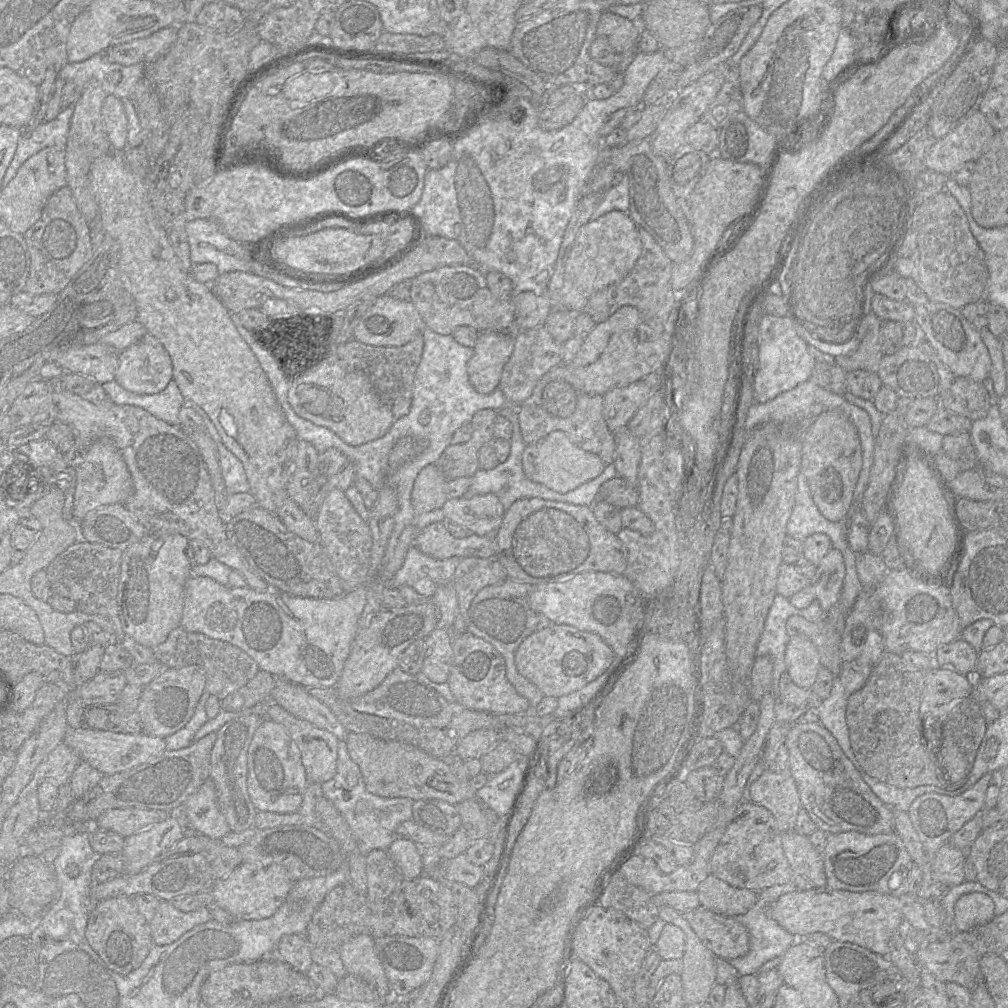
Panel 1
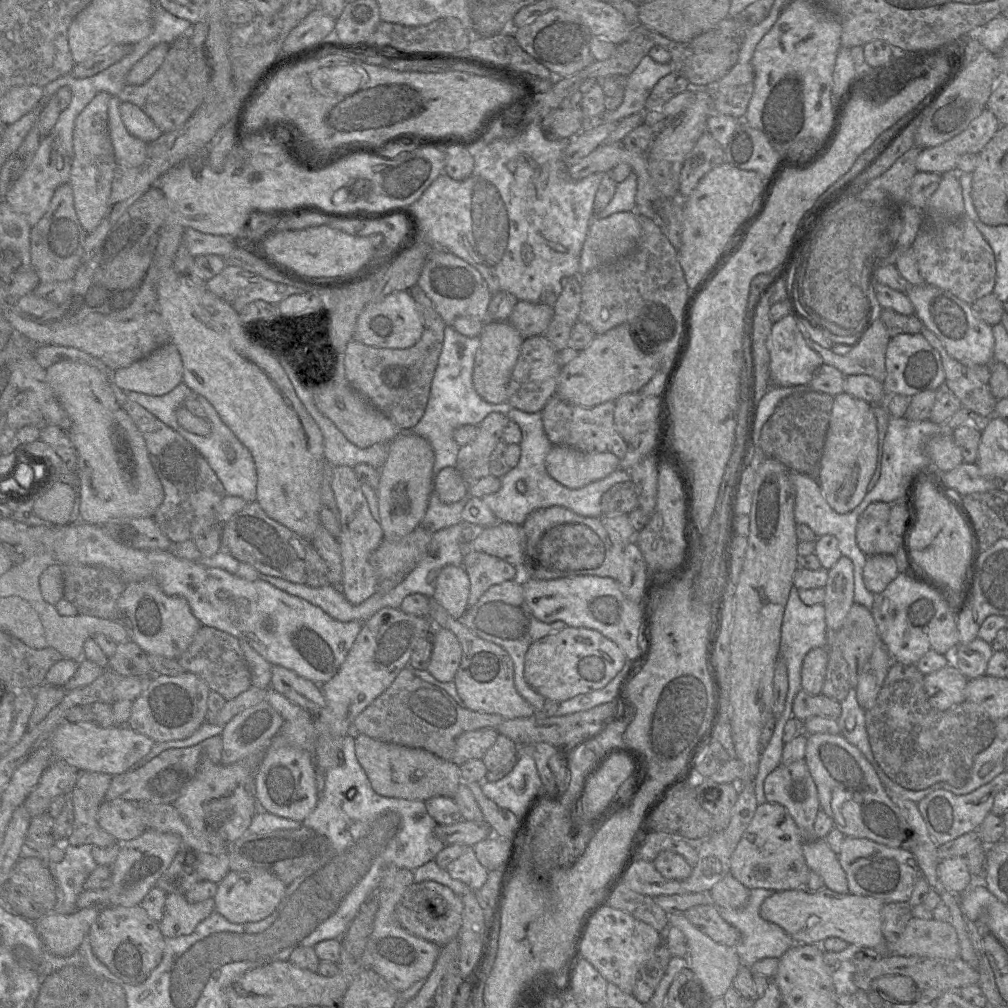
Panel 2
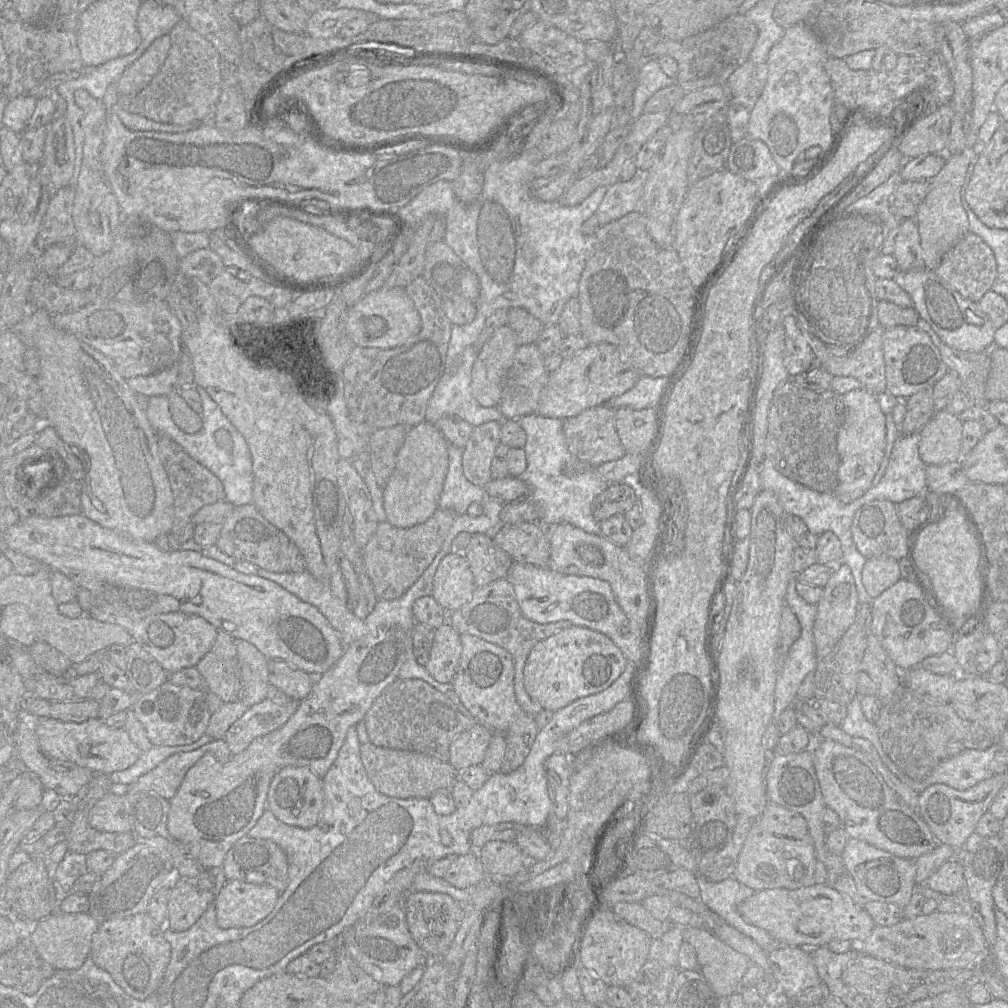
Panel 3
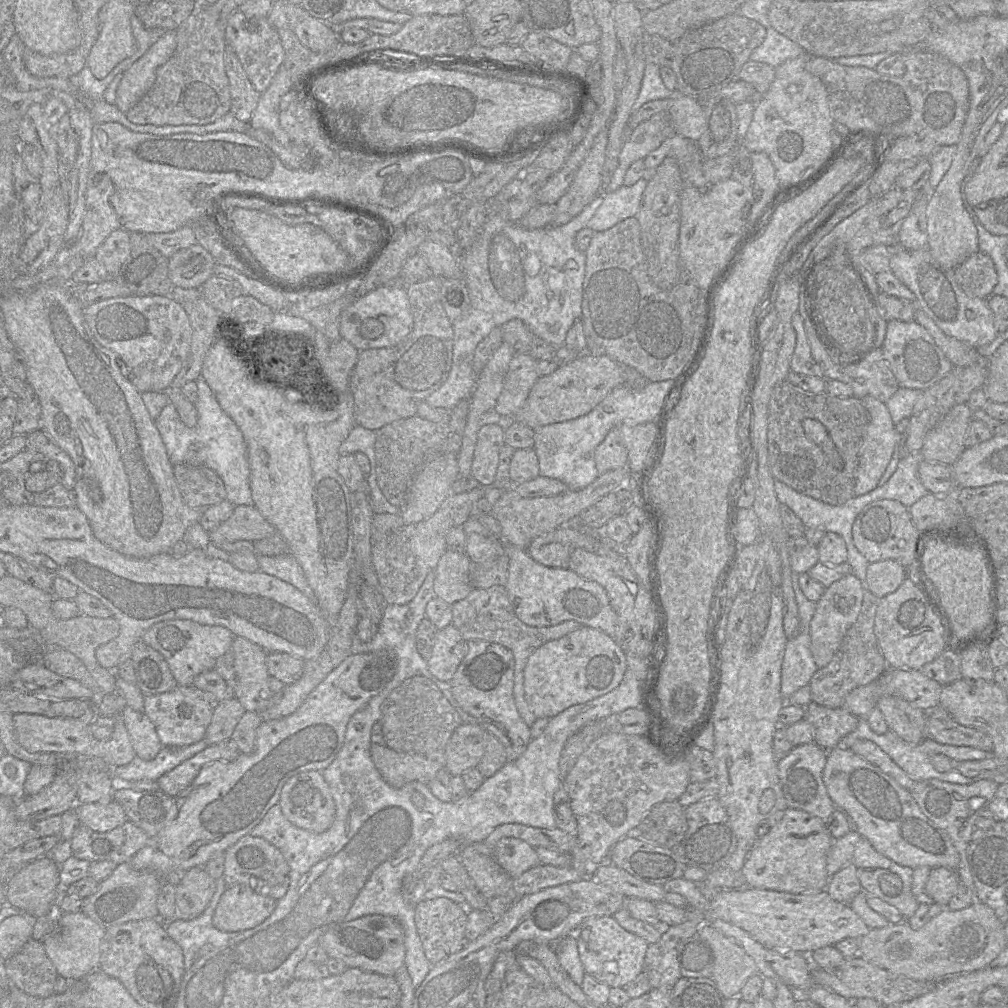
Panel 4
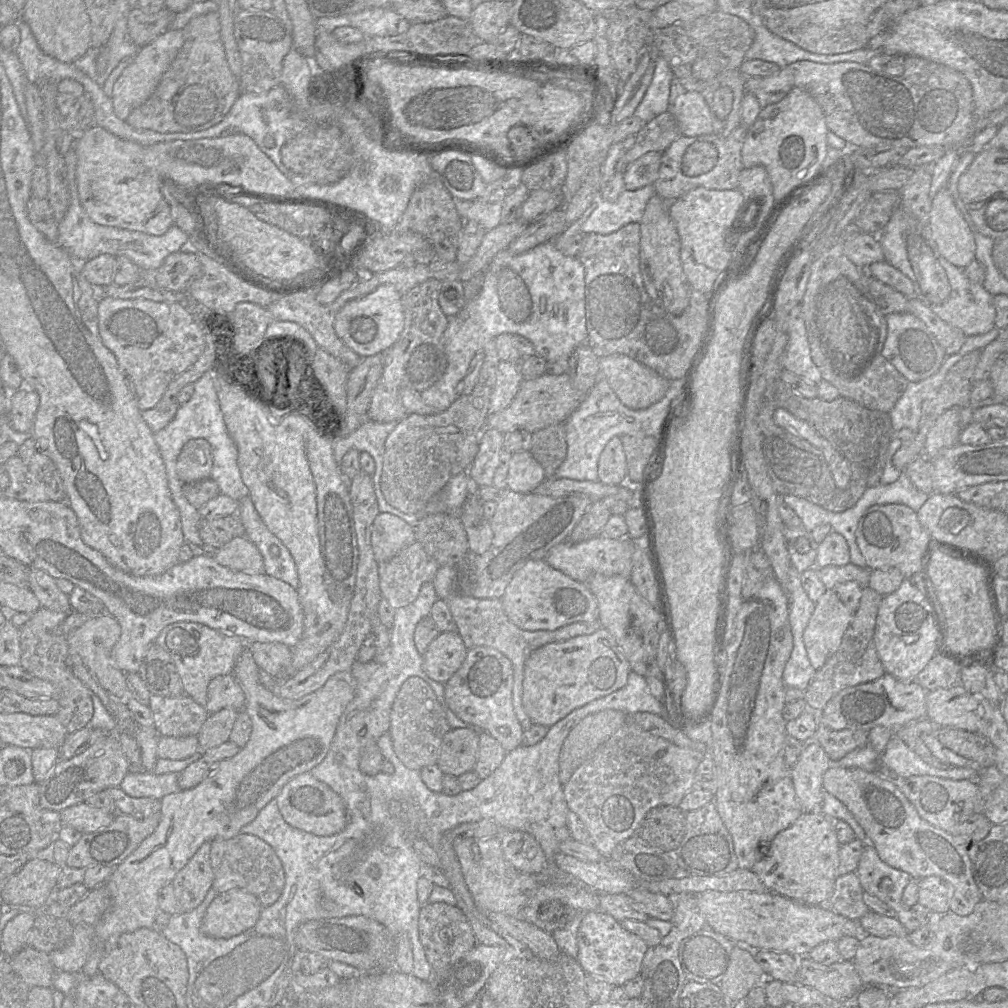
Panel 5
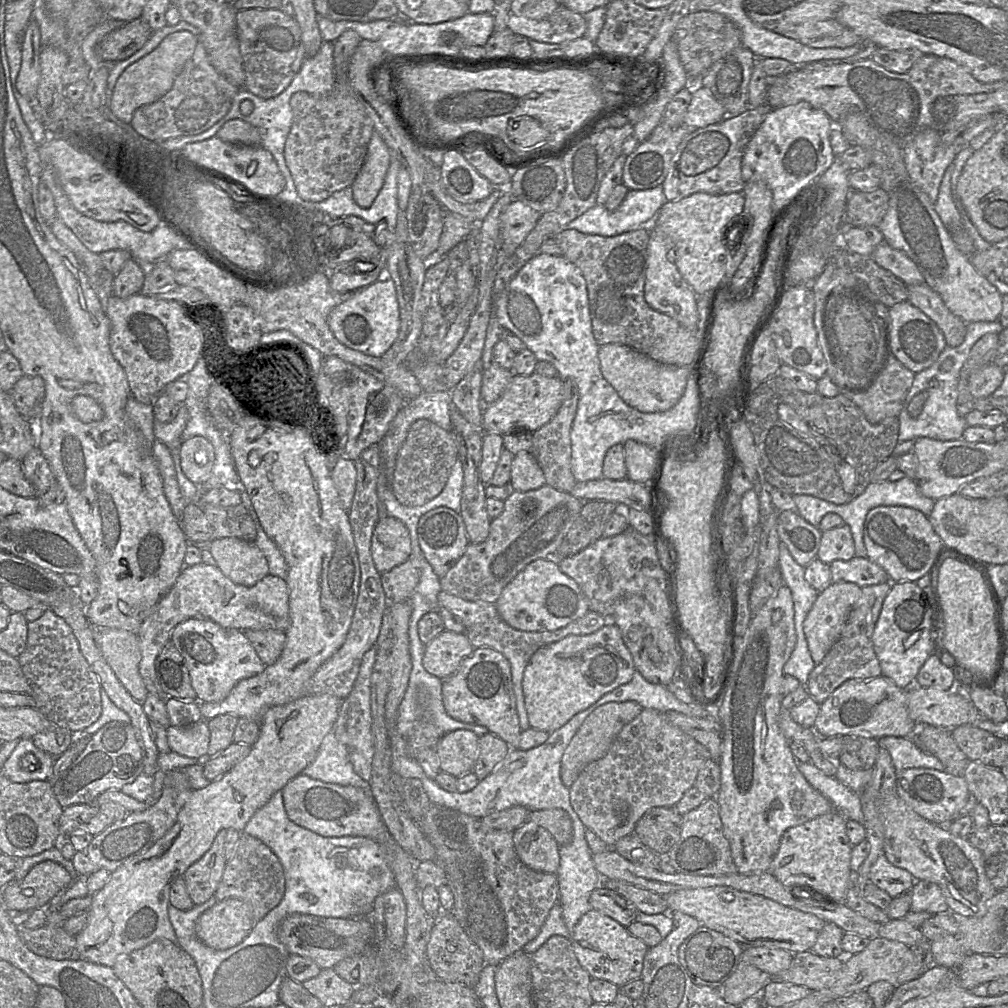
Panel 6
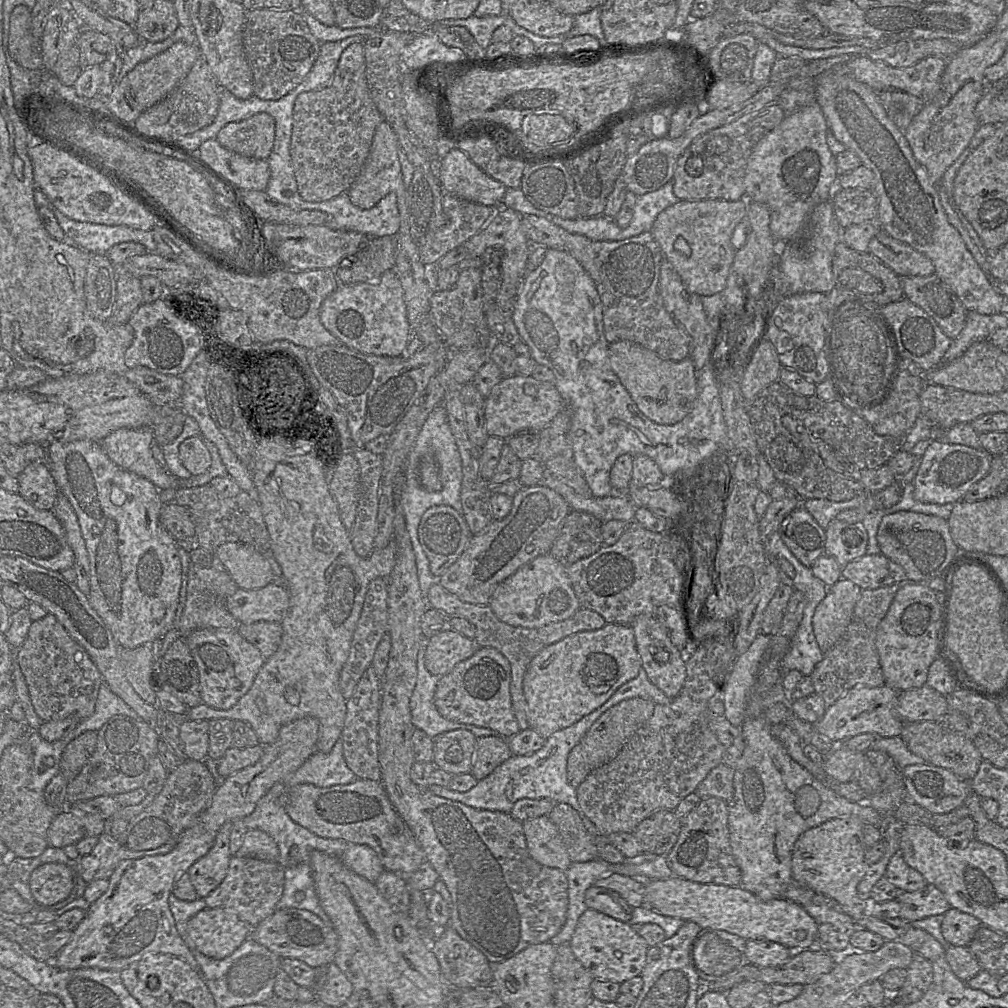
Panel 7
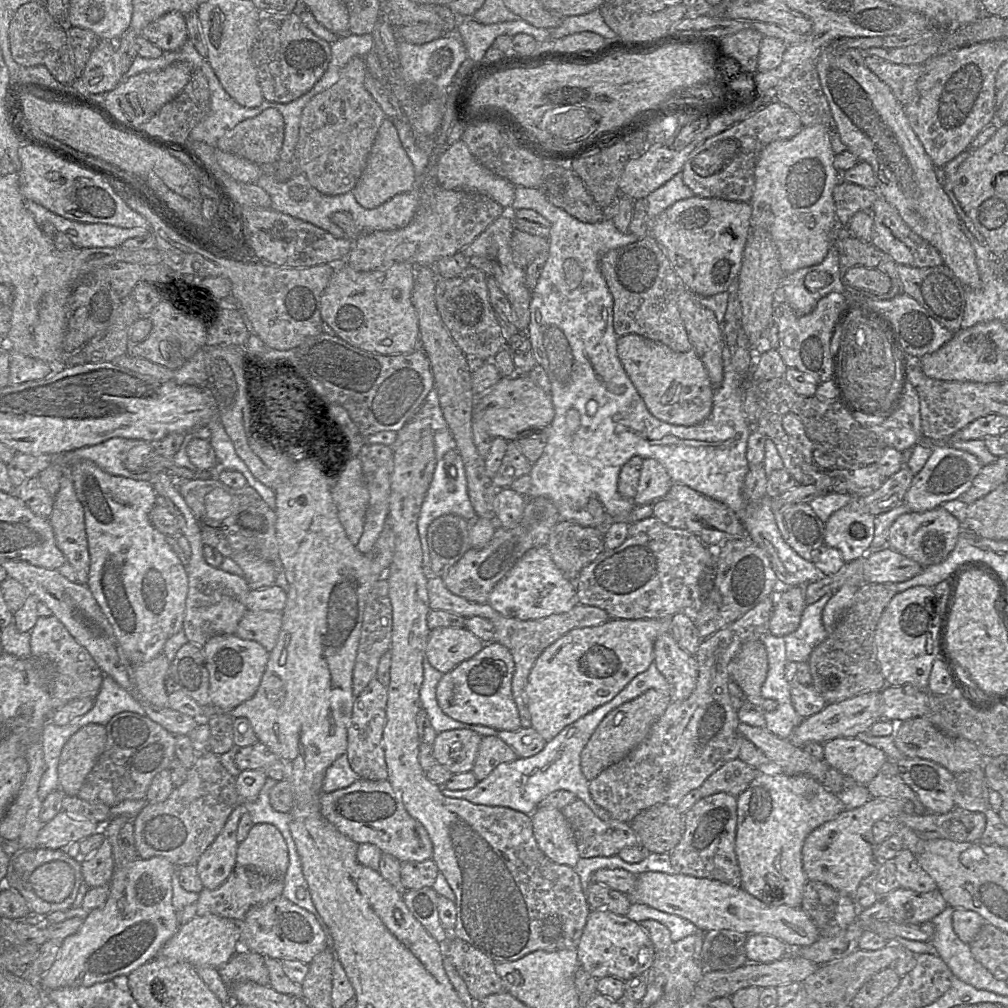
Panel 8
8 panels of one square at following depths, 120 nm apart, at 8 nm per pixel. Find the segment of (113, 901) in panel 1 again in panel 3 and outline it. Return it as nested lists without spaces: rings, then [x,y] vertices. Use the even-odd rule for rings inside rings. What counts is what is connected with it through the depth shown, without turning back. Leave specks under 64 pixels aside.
[[[147,912],[107,920],[99,924],[93,935],[90,955],[98,966],[111,974],[127,994],[144,1000],[156,992],[171,959],[171,945],[164,932],[164,925],[157,923]]]

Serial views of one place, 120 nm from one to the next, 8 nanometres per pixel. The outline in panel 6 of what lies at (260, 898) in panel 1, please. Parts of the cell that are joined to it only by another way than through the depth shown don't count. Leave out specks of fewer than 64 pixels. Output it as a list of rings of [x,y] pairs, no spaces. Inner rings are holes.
[[[229,898],[217,901],[198,918],[195,932],[200,941],[215,950],[227,950],[240,944],[255,925],[250,906]]]

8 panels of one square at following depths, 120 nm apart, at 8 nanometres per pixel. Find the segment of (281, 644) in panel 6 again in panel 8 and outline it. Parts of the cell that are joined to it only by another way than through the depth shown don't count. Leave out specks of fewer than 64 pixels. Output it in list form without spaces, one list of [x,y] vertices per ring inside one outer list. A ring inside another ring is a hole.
[[[247,610],[238,624],[235,635],[257,642],[270,653],[277,644],[281,626],[281,612]]]

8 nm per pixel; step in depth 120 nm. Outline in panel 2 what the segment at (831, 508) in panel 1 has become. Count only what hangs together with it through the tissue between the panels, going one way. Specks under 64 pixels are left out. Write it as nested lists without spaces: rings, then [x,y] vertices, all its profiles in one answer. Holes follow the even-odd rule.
[[[845,392],[835,396],[820,460],[818,483],[826,501],[837,513],[852,511],[864,499],[875,472],[877,451],[878,429],[872,405]]]

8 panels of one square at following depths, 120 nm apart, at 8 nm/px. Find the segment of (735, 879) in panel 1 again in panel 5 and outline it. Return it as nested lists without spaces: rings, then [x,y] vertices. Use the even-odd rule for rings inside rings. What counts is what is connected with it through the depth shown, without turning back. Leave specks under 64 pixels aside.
[[[804,812],[770,842],[769,849],[752,867],[767,891],[807,905],[826,905],[838,875],[841,844],[833,820],[821,812]]]

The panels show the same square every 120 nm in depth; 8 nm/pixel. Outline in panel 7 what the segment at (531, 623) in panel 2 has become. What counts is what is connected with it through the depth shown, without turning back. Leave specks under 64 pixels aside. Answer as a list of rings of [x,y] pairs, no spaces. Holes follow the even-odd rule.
[[[436,580],[426,595],[428,607],[440,610],[449,616],[463,617],[475,627],[474,642],[478,648],[491,647],[501,652],[511,666],[510,695],[512,709],[520,730],[529,728],[527,704],[523,694],[523,679],[531,660],[546,646],[556,643],[563,638],[580,632],[602,628],[606,621],[597,612],[581,607],[573,616],[563,621],[554,622],[540,628],[524,628],[511,626],[501,621],[489,604],[477,605],[461,601],[457,596],[444,589]]]

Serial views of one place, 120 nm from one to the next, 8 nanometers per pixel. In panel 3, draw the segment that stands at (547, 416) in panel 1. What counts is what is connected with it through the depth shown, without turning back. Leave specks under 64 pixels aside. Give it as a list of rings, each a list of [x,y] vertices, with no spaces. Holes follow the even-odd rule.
[[[602,404],[584,410],[580,414],[563,420],[563,431],[569,451],[592,468],[623,457],[626,450],[615,426],[616,409]]]

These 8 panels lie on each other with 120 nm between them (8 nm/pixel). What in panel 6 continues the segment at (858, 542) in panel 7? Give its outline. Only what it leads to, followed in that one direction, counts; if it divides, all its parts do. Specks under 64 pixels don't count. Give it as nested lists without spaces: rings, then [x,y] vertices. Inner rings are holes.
[[[848,525],[823,531],[817,558],[830,564],[835,560],[850,560],[855,557],[854,540]]]

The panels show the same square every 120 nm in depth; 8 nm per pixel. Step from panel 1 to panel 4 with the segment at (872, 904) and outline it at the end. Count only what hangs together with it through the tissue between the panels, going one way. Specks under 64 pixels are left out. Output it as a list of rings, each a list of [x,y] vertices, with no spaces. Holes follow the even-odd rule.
[[[751,887],[721,890],[708,902],[707,921],[713,920],[722,920],[743,929],[766,949],[793,950],[808,957],[814,951],[826,946],[835,945],[846,938],[860,939],[870,930],[864,921],[853,911],[850,904],[833,900],[826,889],[804,894],[791,894]]]

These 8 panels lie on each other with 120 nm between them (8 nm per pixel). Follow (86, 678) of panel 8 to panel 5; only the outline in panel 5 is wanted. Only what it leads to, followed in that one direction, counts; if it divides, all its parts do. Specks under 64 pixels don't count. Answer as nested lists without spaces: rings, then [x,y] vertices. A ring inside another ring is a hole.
[[[40,607],[20,628],[20,666],[37,678],[52,683],[57,689],[59,709],[56,717],[66,728],[68,734],[86,726],[93,717],[92,691],[72,672],[69,666],[70,650],[67,636],[54,635],[52,631],[61,624],[69,613],[56,612]]]

